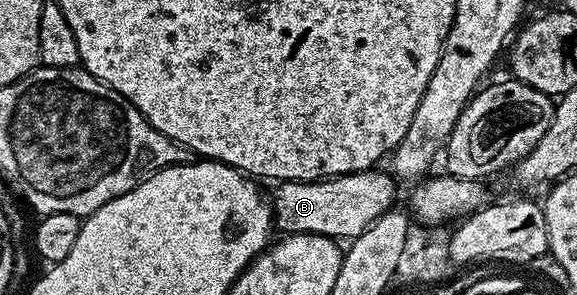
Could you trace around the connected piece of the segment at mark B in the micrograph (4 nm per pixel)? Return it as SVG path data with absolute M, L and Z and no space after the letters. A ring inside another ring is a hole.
M369 170L332 176L329 180L282 180L270 192L274 224L281 233L313 232L319 236L361 236L396 200L397 181L387 171Z

